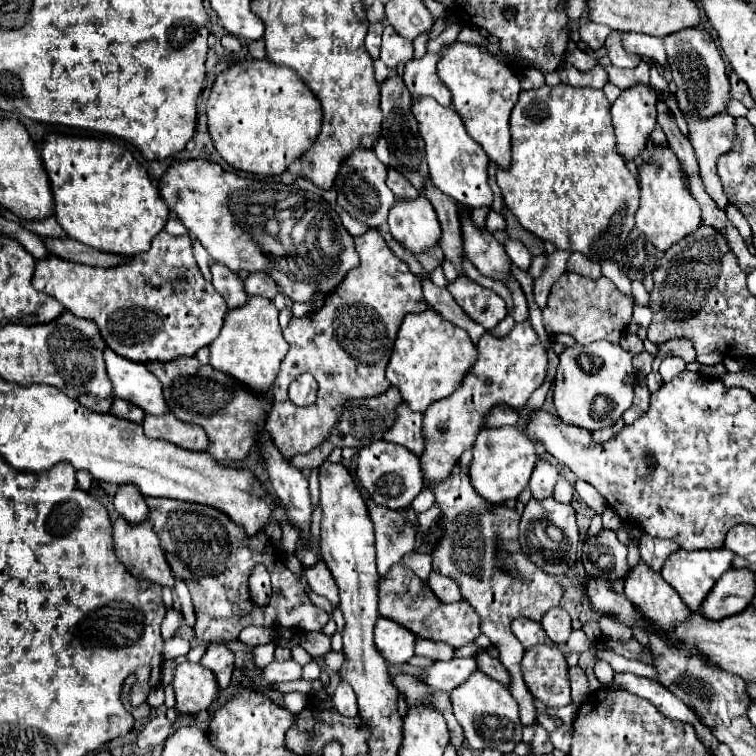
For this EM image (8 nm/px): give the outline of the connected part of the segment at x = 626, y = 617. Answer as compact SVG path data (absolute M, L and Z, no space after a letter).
M587 577L587 597L591 603L591 609L597 613L613 613L619 621L625 625L637 625L639 615L635 607L627 601L625 595L613 593L607 579L591 579Z

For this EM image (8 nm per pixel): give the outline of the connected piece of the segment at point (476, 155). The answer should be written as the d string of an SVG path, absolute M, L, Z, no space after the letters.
M427 97L415 99L411 105L411 113L415 113L415 119L419 123L419 135L425 141L431 183L437 189L441 189L445 195L455 199L455 203L459 203L459 205L465 205L465 207L491 205L493 191L487 183L489 157L483 151L483 147L467 135L459 113L455 113L455 109L443 107L439 103L435 103L435 99L427 99Z

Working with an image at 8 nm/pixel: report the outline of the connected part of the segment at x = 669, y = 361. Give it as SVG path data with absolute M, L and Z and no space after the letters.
M665 357L661 361L661 367L659 367L659 373L663 377L663 381L671 381L675 375L679 375L681 371L685 369L685 363L683 359L675 359L675 357Z

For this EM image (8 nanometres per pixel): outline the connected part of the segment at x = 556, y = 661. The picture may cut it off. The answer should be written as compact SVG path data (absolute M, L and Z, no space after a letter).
M535 645L525 651L521 661L523 679L533 697L547 707L565 707L569 703L567 663L557 645Z

